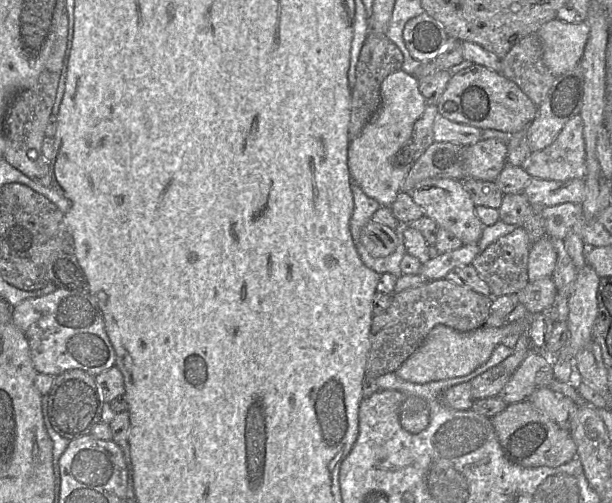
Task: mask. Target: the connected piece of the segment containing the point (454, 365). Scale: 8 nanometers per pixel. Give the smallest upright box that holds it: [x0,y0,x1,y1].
[395,317,531,384]

